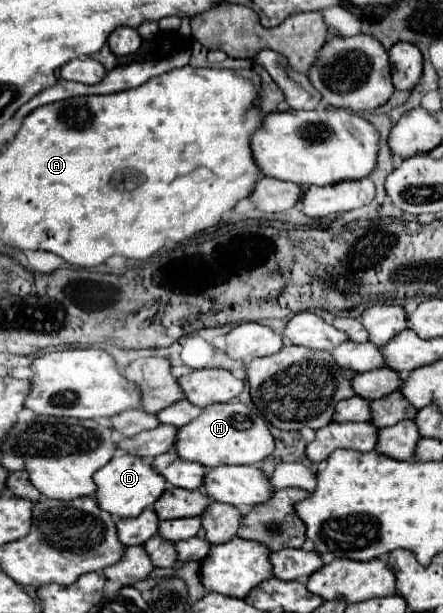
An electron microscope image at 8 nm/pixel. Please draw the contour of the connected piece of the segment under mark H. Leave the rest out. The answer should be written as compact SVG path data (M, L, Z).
M238 401L208 405L200 417L184 425L176 433L176 455L184 461L196 461L204 467L218 465L258 465L274 451L274 437L268 431L268 423L256 409L250 409Z

